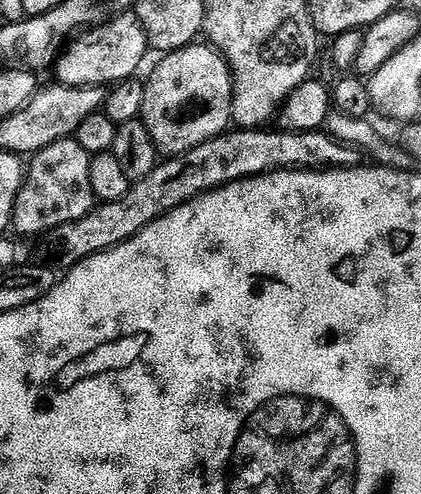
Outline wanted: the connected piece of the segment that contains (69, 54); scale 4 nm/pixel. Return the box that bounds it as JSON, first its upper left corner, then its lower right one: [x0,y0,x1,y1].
[54,18,149,88]

